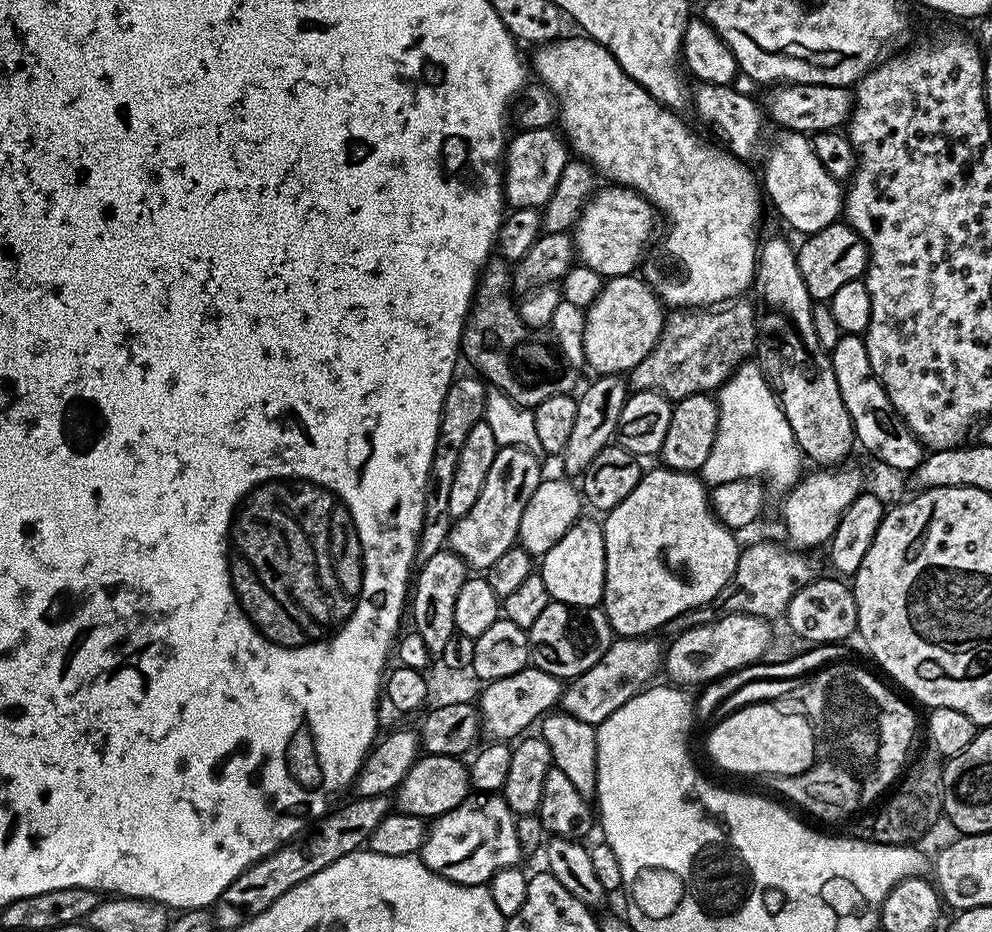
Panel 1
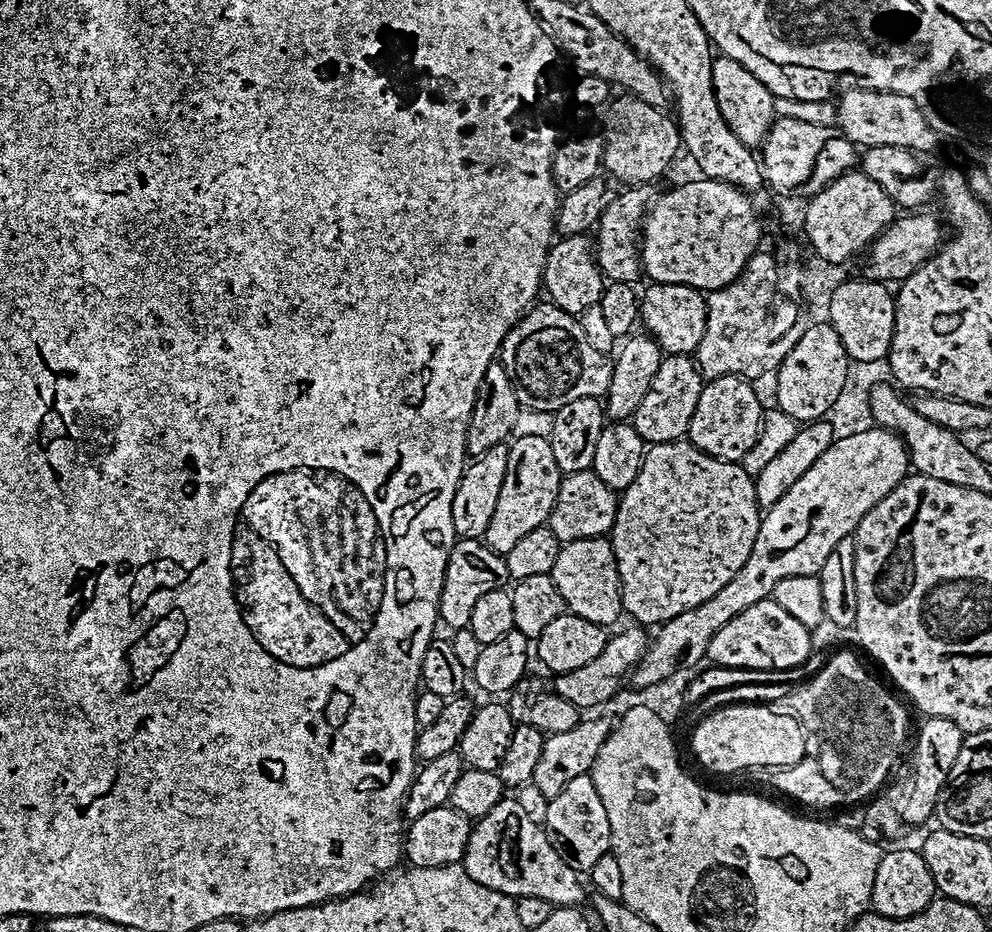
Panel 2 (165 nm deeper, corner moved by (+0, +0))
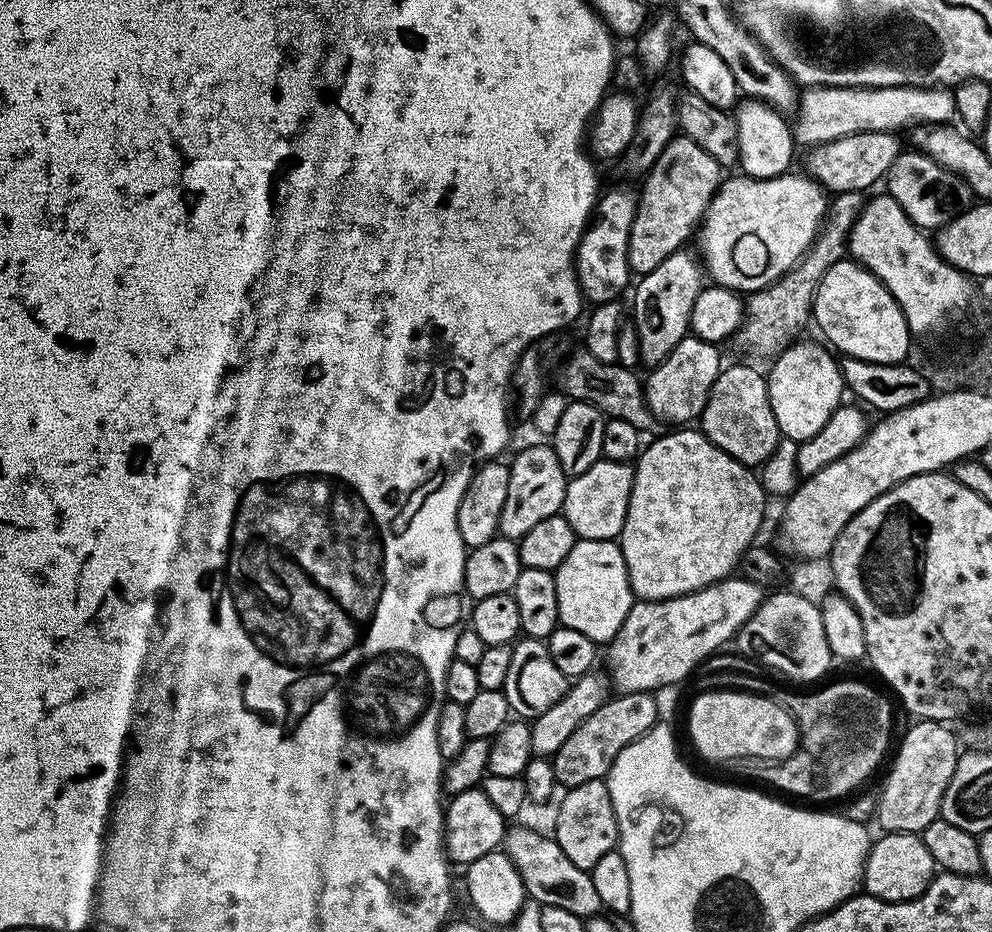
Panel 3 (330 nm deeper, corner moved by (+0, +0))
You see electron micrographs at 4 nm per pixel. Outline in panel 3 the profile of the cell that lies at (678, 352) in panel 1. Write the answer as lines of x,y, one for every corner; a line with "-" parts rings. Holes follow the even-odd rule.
858,191
839,192
829,201
820,231
799,264
775,283
760,288
747,297
744,318
730,342
734,353
752,360
770,360
784,352
801,335
800,330
810,322
817,287
826,270
845,257
848,233
865,202
865,195

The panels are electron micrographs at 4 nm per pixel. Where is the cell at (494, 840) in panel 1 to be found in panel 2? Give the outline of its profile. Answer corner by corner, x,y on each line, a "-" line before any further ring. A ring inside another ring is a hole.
512,796
501,798
488,814
479,817
473,823
462,866
474,882
513,898
518,896
545,898
555,907
579,907
588,896
578,880
580,878
576,869
565,862
553,844
549,842
543,827
531,821
527,813
523,812
522,806
519,806
515,797

